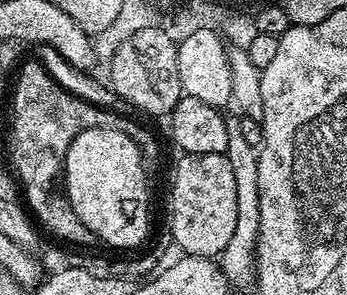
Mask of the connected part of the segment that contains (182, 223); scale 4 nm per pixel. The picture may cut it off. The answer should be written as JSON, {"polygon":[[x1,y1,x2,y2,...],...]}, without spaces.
{"polygon":[[181,153,176,167,172,170,172,195,168,198,168,226,172,229,172,238,181,246,185,255,193,258,215,259,230,244,230,236,234,236,234,223,238,220,238,200,234,196,234,171,230,169,230,160,227,154,186,154]]}

